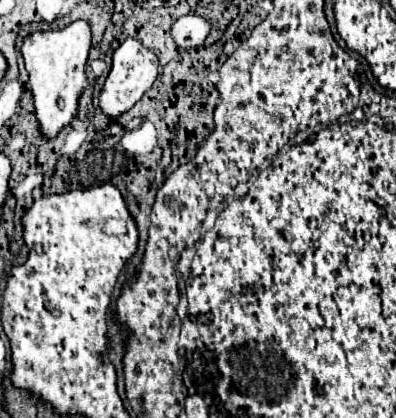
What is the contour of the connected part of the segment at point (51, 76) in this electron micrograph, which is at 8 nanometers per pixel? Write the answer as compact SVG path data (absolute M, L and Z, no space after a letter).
M76 19L70 25L54 31L32 31L22 41L22 57L30 75L30 89L34 93L36 117L44 137L56 137L56 133L76 117L78 97L88 85L86 81L86 59L90 51L90 23Z

